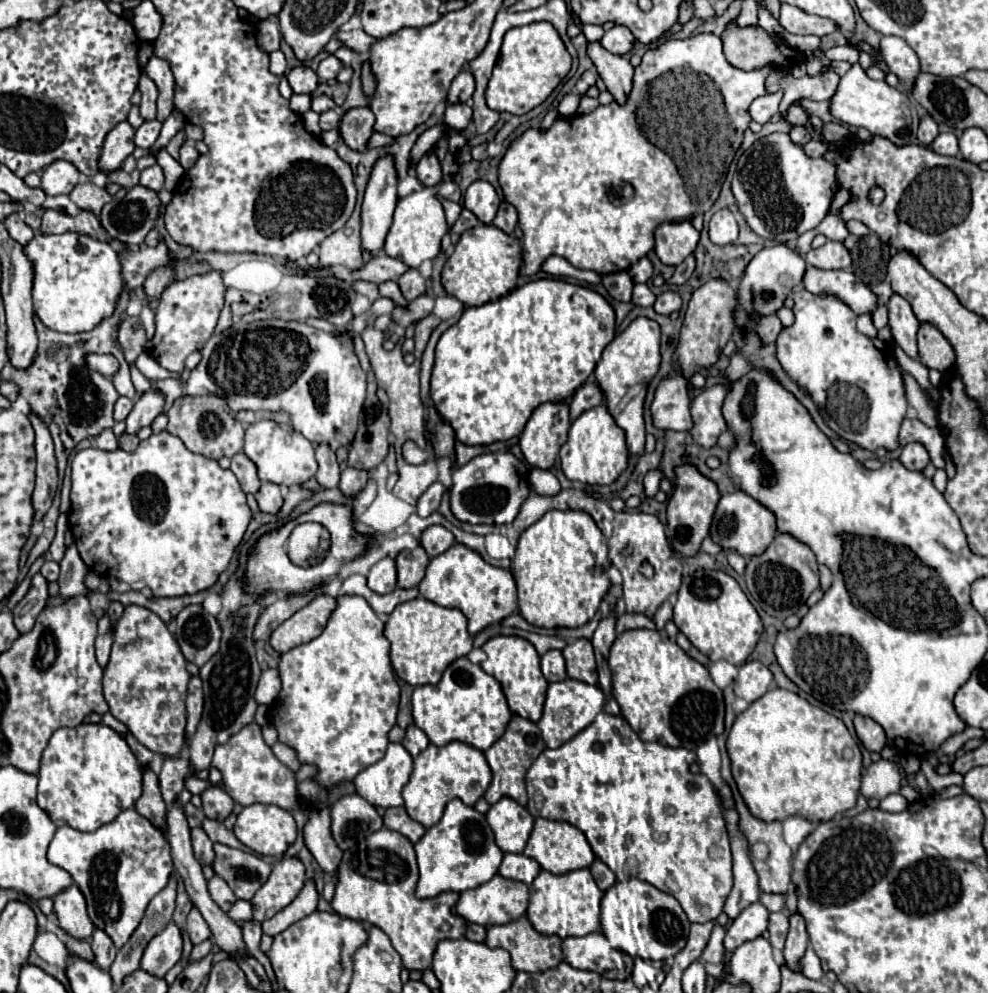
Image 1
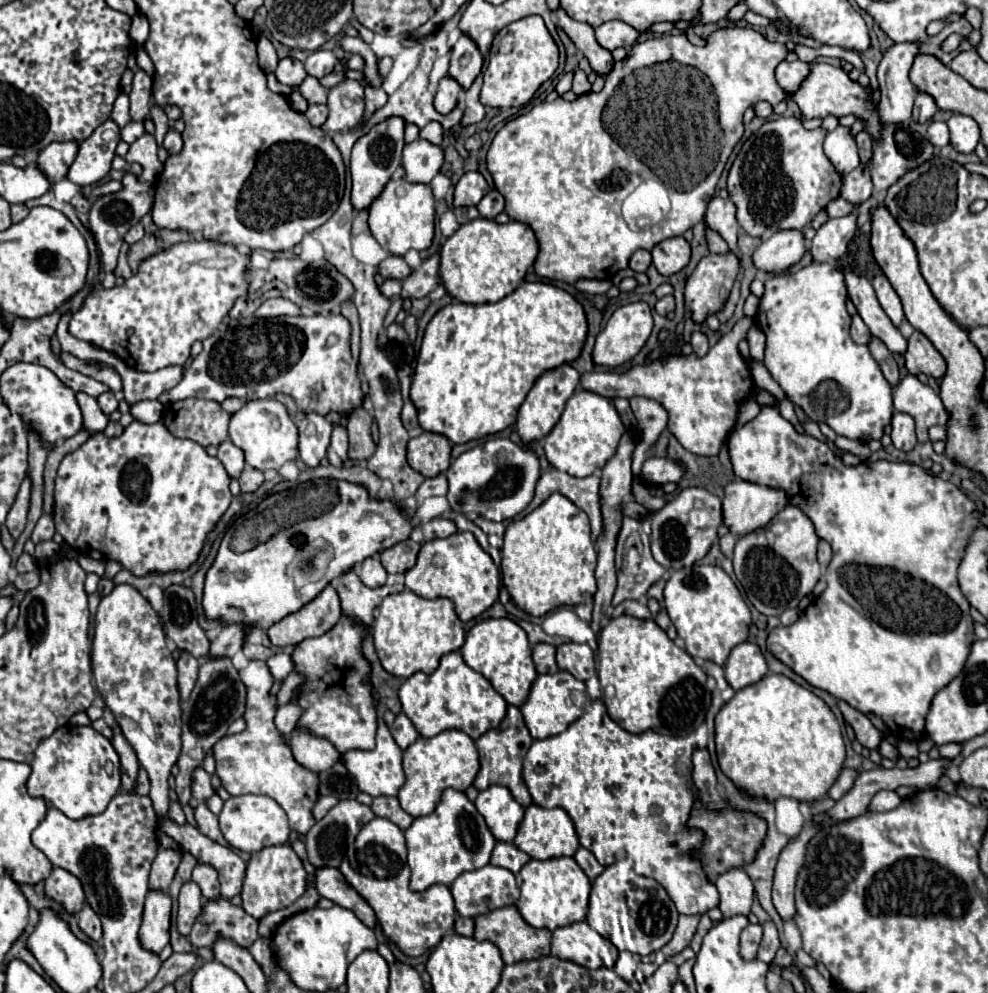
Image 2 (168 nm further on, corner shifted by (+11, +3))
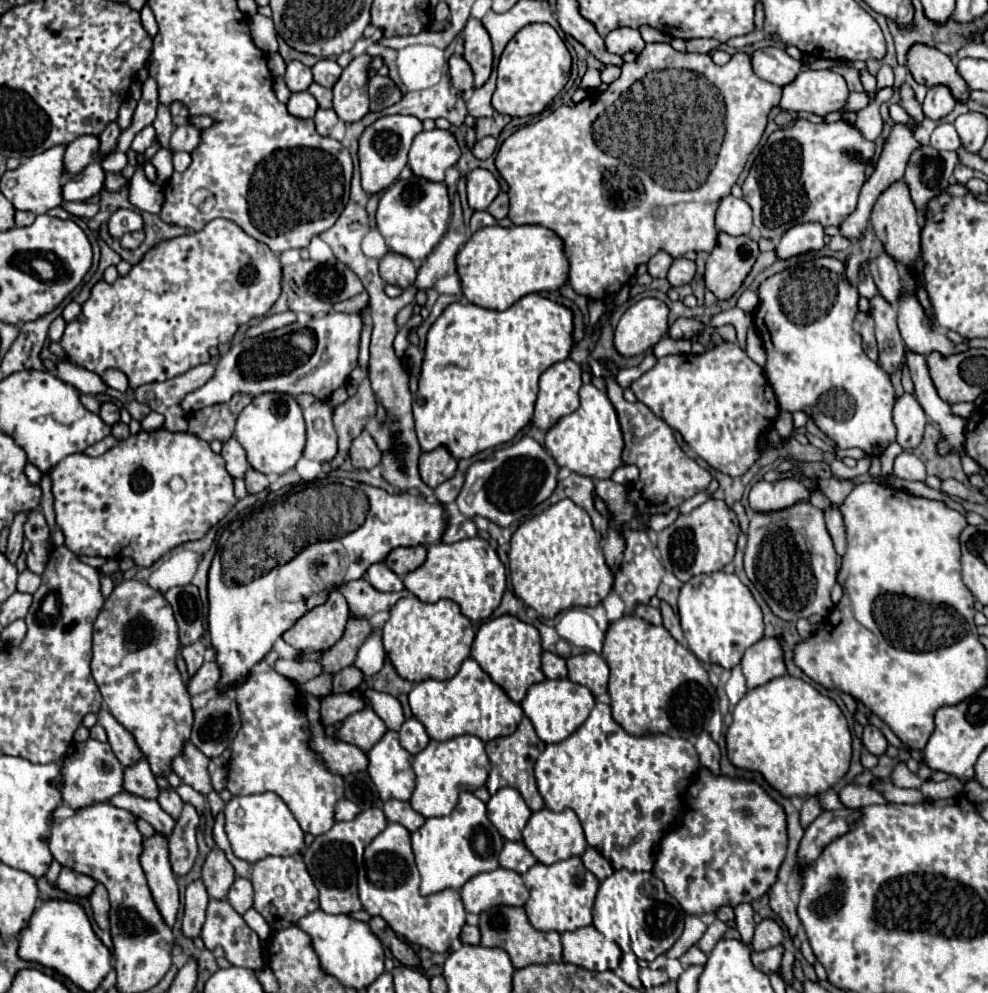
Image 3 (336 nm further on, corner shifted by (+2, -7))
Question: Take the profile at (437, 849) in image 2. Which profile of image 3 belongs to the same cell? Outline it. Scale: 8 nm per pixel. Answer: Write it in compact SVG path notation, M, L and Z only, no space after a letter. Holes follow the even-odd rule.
M463 791L457 807L447 817L431 817L411 835L417 869L421 873L421 895L433 895L443 889L461 889L471 877L499 867L503 837L487 817L485 803L473 793Z

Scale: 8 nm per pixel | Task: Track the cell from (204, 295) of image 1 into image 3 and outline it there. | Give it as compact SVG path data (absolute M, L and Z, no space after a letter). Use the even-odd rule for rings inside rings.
M213 219L211 223L207 223L199 233L193 235L185 235L185 237L177 237L171 241L163 241L159 245L155 245L149 253L145 253L145 257L133 265L131 273L127 277L119 277L113 285L107 285L105 281L99 281L93 289L91 289L91 297L89 301L85 301L81 305L83 309L83 319L81 321L73 321L67 323L67 329L63 333L61 339L61 347L67 351L67 355L81 367L93 371L93 373L103 373L109 367L115 367L119 371L123 371L129 377L129 385L131 389L145 385L145 383L153 383L153 381L167 381L175 375L185 373L191 367L203 365L209 361L209 349L211 347L219 347L221 343L229 343L235 335L235 331L239 329L239 325L249 323L253 317L263 317L271 305L277 301L281 293L281 267L279 267L279 257L275 253L271 253L271 249L265 243L255 241L253 237L249 237L247 233L243 233L241 227L237 227L233 221L229 219Z

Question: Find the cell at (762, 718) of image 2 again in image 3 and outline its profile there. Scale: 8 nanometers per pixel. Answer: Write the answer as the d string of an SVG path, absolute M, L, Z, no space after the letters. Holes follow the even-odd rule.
M783 675L745 693L731 713L733 721L727 729L727 755L737 769L757 771L783 797L813 797L829 791L849 771L851 731L837 703L803 679Z

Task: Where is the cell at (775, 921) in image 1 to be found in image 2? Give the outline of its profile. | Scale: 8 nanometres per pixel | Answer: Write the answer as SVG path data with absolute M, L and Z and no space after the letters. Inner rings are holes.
M772 921L764 923L764 937L762 937L762 943L760 943L760 949L756 953L756 959L758 961L764 961L764 963L770 963L776 955L780 947L780 939L778 939L778 929Z

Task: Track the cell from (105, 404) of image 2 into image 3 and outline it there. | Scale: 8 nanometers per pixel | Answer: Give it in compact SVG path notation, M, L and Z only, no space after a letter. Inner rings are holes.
M107 401L107 403L103 403L103 405L101 405L99 417L101 417L107 425L115 425L115 423L119 421L119 407L117 407L115 403Z

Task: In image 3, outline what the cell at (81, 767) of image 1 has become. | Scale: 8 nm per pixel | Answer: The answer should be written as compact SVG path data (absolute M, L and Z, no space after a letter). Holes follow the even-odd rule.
M95 739L71 743L63 757L61 773L57 779L53 779L53 785L59 787L63 803L73 809L85 809L93 803L109 803L111 797L123 791L123 767L113 749L109 749L109 743L101 743Z

